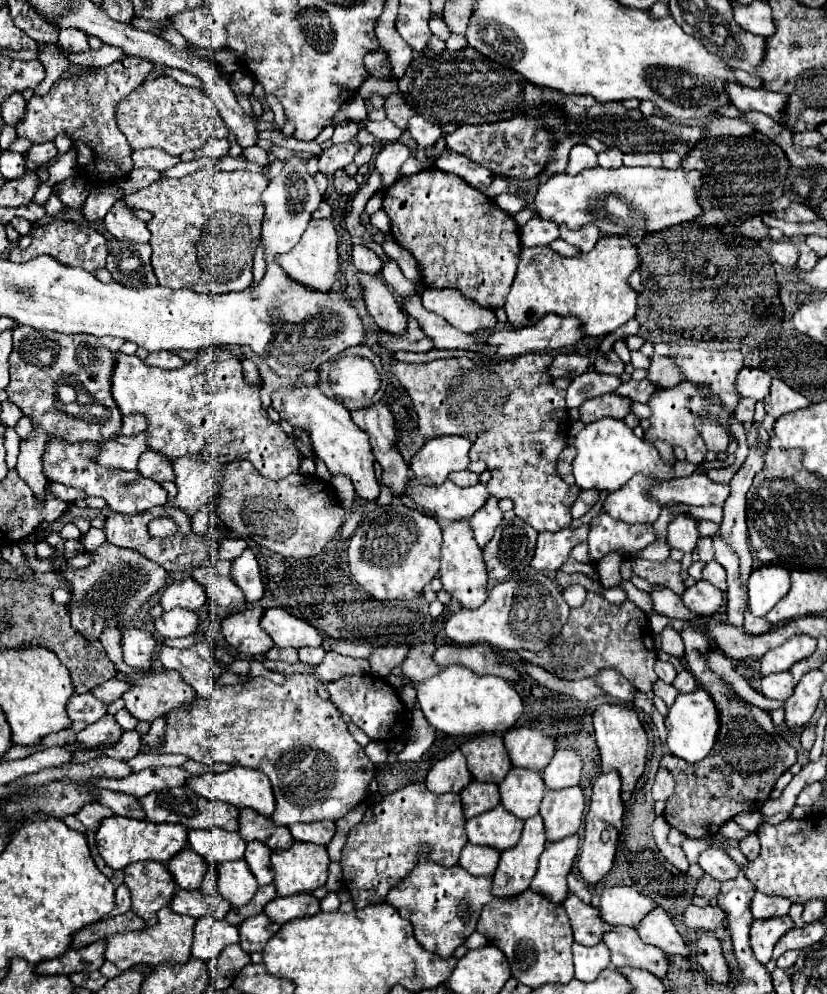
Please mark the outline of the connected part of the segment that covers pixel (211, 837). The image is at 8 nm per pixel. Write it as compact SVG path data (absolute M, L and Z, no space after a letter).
M222 828L188 830L188 848L198 852L209 864L222 864L228 860L240 860L246 842L238 832L226 832Z

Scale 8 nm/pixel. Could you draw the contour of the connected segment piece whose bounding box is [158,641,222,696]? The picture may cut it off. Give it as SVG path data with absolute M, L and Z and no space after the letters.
M201 641L192 648L162 646L158 660L164 668L180 672L184 682L190 684L198 696L208 696L216 678L222 674L222 664L214 658L214 650L207 641Z

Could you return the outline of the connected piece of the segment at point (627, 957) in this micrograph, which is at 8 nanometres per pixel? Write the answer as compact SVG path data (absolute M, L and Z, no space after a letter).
M612 928L602 940L610 948L614 968L642 968L658 978L668 970L666 954L660 948L644 944L634 928Z

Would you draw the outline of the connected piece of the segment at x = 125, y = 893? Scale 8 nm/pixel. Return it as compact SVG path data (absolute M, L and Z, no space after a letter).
M122 884L116 888L116 908L110 912L110 916L118 916L130 910L130 890Z

